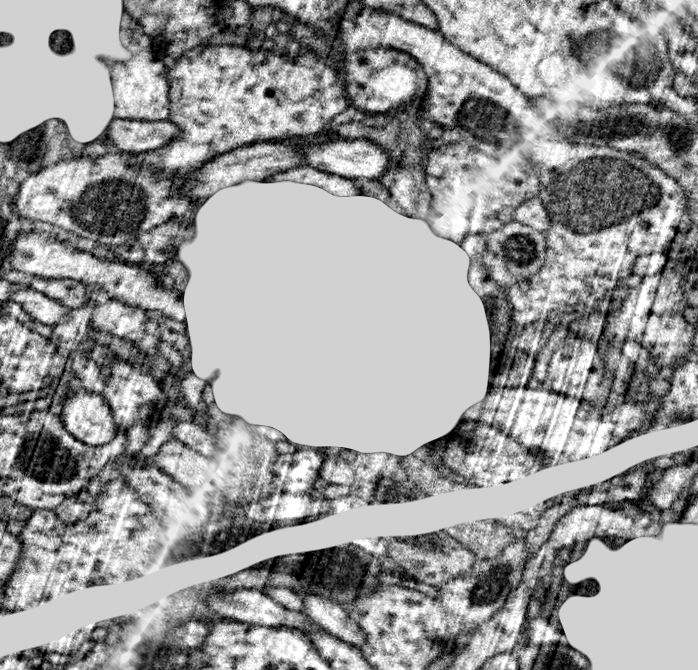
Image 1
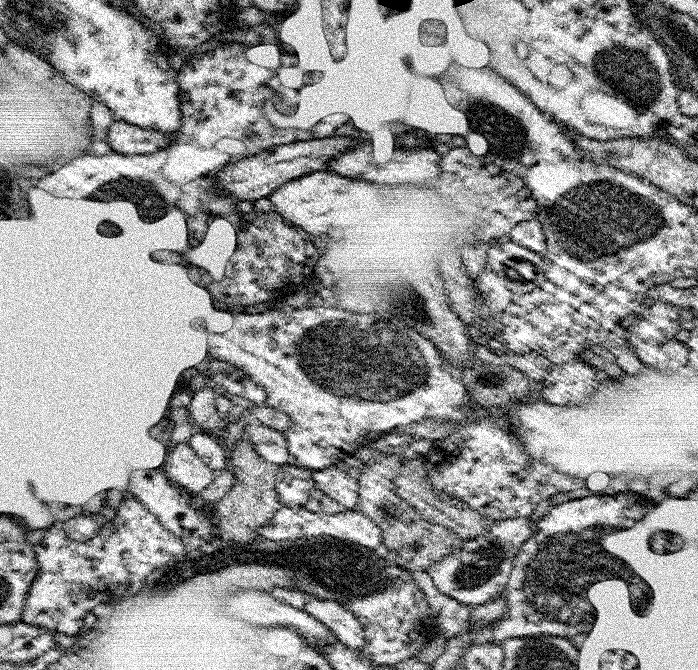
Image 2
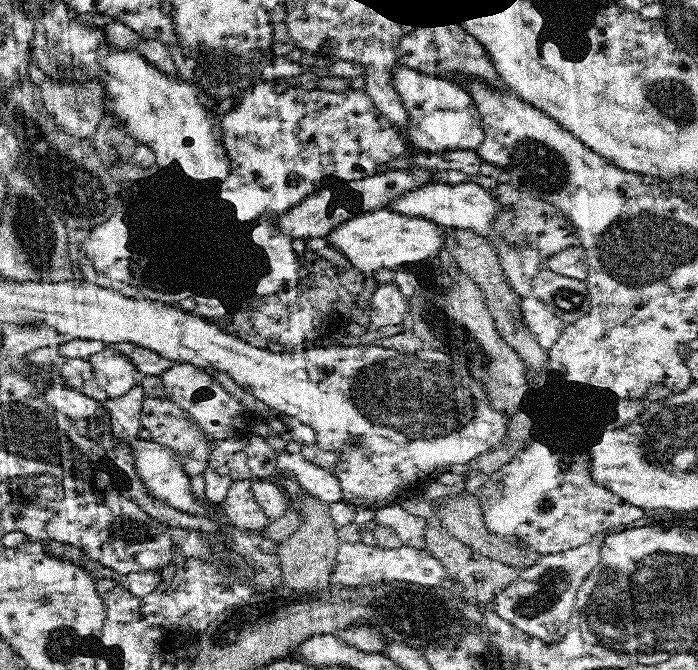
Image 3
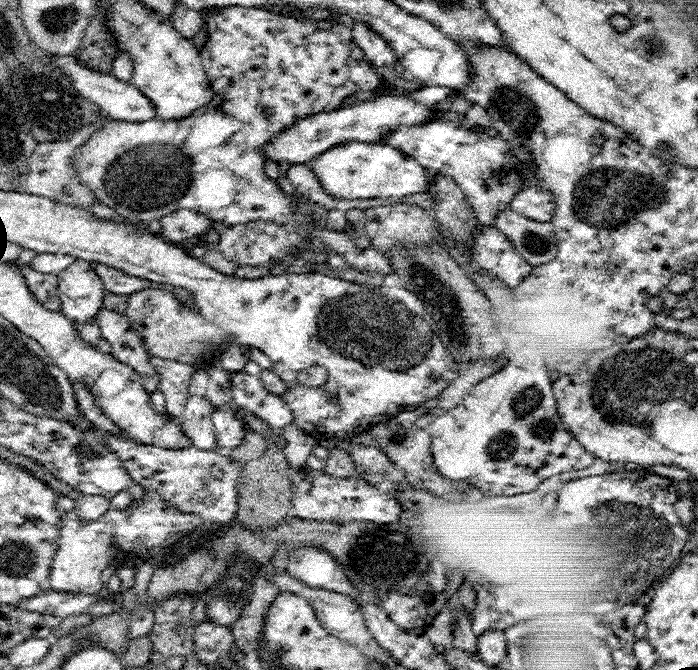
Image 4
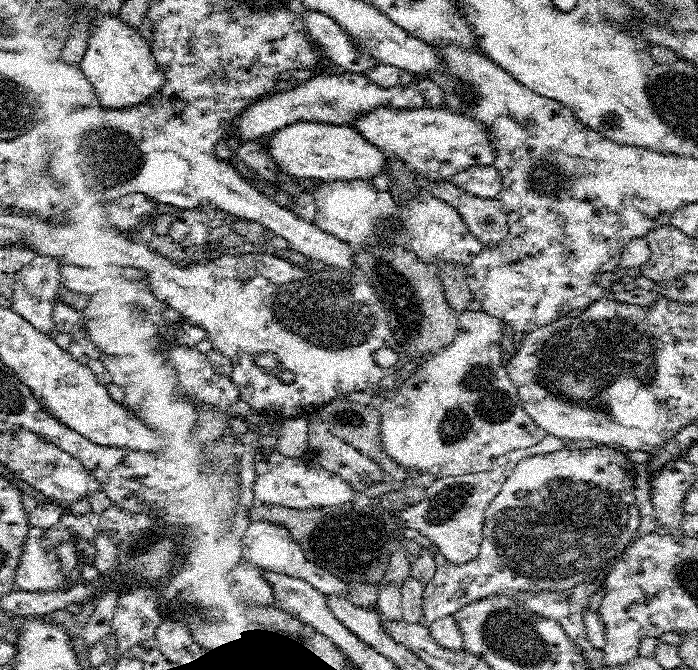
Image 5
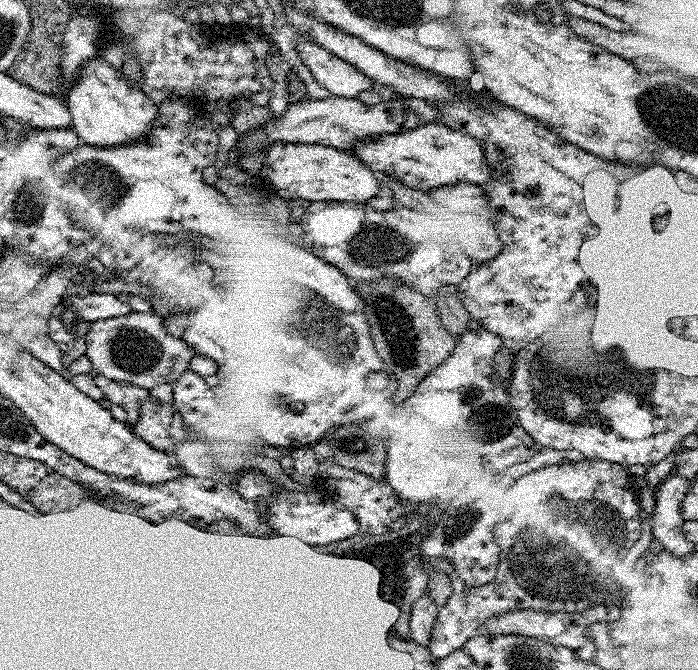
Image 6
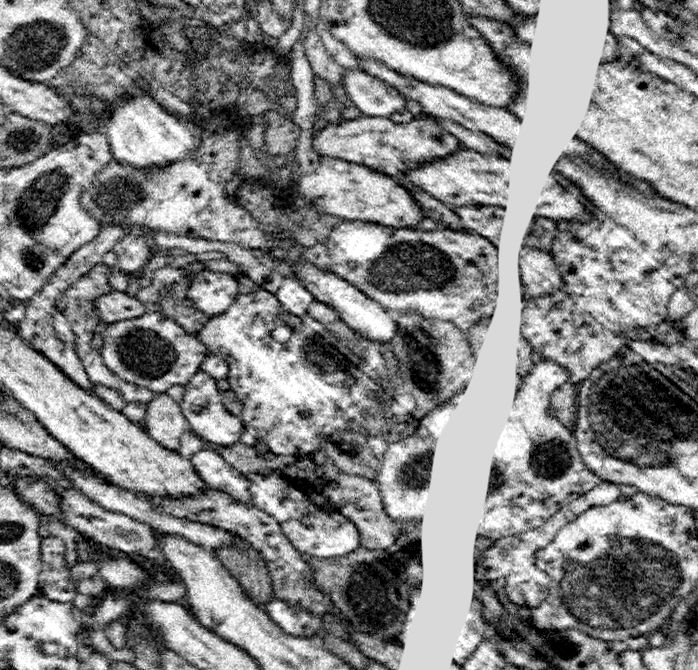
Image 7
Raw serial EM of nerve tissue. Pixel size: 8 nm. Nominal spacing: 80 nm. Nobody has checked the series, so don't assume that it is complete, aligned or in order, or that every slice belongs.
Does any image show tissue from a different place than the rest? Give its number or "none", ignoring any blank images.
none

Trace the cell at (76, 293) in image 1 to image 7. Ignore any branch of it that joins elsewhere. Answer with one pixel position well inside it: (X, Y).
(118, 306)

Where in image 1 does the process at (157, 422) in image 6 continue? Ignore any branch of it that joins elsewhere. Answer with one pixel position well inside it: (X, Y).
(183, 466)

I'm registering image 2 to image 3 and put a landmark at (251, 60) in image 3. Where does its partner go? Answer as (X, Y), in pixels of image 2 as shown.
(212, 15)

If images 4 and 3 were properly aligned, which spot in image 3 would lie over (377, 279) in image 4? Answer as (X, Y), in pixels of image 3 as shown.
(412, 344)

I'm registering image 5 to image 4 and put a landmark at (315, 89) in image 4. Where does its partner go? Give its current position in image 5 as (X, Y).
(261, 70)

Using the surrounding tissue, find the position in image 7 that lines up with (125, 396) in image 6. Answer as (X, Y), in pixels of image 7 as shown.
(138, 400)

